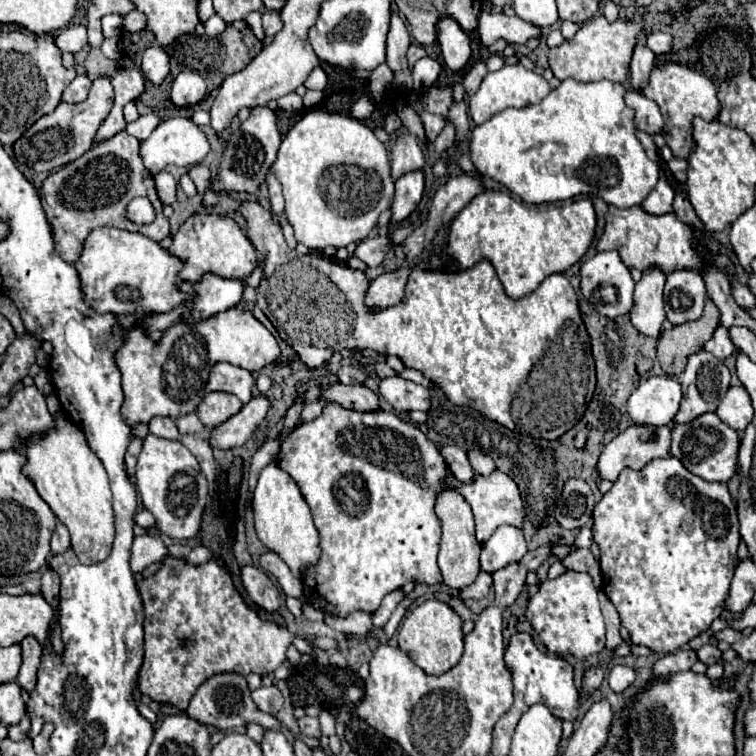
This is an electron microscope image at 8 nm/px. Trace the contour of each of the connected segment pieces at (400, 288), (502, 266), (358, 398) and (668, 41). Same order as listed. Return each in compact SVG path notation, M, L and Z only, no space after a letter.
M403 268L403 270L395 270L389 274L383 274L375 280L371 280L369 290L365 294L365 304L371 310L385 310L389 306L395 306L403 300L403 292L405 292L405 282L409 276L411 268Z
M485 190L455 216L443 248L453 258L453 270L491 260L505 292L511 298L521 298L547 276L565 272L579 262L595 238L595 226L597 216L589 198L575 200L571 206L541 210L515 200L503 190Z
M337 382L335 386L321 390L321 396L327 402L337 402L341 406L347 406L347 408L359 410L359 412L375 412L381 408L379 396L365 386L343 386Z
M656 32L647 36L647 46L655 55L666 54L672 50L673 40L669 34Z

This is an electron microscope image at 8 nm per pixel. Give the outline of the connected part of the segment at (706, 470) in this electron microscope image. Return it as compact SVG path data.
M709 412L685 426L673 428L671 456L679 458L689 472L707 482L727 482L737 472L737 452L739 452L737 432L725 426L717 414Z

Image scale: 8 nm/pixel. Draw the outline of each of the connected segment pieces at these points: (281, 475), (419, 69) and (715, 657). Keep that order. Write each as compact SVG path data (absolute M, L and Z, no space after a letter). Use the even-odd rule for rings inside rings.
M277 462L267 464L259 474L259 482L253 498L253 514L255 514L255 530L259 540L271 552L279 554L295 576L299 576L301 572L305 572L309 564L315 564L319 560L319 532L315 530L315 524L311 520L309 506L305 504L291 476L283 472L277 466Z
M425 56L425 58L417 60L415 66L413 66L413 86L415 86L415 90L429 88L439 78L439 72L441 72L441 64L435 58Z
M705 644L705 646L701 646L701 648L697 650L699 660L701 660L703 664L707 664L707 666L721 662L721 654L723 654L723 652L721 652L717 646L713 646L713 644Z

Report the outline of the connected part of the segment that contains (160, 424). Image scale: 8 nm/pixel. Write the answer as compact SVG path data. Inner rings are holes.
M165 416L165 418L153 418L149 422L149 432L155 434L155 436L161 436L161 438L171 438L171 440L179 438L175 420L169 418L169 416Z

